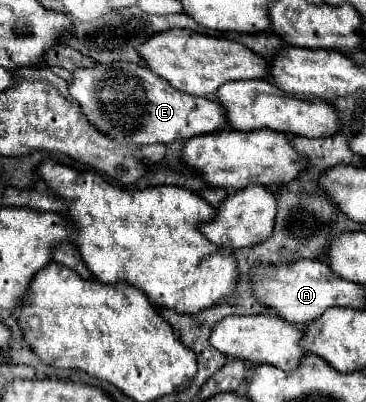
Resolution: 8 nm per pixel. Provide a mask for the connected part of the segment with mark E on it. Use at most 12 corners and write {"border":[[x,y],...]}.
{"border":[[130,62],[76,70],[70,94],[118,142],[172,144],[228,128]]}

